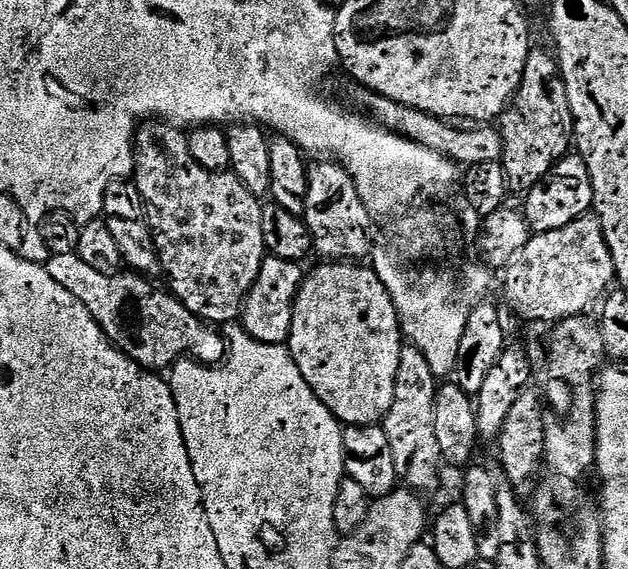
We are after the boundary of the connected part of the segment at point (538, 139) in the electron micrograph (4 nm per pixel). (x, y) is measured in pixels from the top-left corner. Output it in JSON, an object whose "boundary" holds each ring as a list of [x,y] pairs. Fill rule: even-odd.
{"boundary":[[[530,47],[521,87],[499,117],[501,141],[509,150],[523,150],[528,144],[553,144],[553,152],[557,152],[557,157],[562,160],[565,155],[561,148],[569,152],[570,147],[561,144],[561,136],[565,136],[561,128],[565,128],[565,132],[573,132],[573,115],[569,113],[565,79],[560,74],[556,55],[550,49],[548,52],[545,48]]]}

